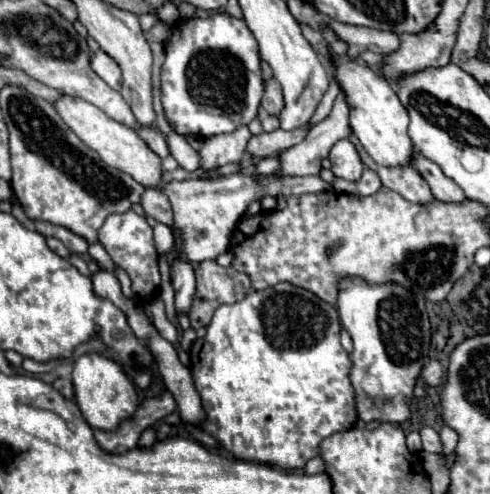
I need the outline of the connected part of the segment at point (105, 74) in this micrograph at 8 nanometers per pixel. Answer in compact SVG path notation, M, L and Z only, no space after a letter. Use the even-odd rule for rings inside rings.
M97 51L97 53L93 55L93 71L95 71L111 89L115 89L115 91L121 89L121 83L123 83L123 79L121 79L121 69L119 69L119 65L117 65L105 51Z

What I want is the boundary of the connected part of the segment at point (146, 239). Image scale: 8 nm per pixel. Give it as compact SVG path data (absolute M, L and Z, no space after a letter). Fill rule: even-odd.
M133 209L125 211L125 213L109 215L109 219L103 223L103 227L99 231L99 243L105 247L105 251L113 259L113 263L123 267L129 273L129 277L133 281L133 293L137 299L147 299L147 297L155 295L155 291L159 289L159 283L161 283L159 265L157 265L157 249L153 243L153 229L141 215L137 215Z

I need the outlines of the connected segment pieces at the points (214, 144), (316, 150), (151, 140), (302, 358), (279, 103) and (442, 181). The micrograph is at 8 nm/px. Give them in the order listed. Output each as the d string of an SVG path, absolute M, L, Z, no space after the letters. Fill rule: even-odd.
M241 127L233 133L215 135L211 139L205 139L199 157L203 169L217 169L227 163L239 163L243 159L245 147L247 147L247 127Z
M339 91L335 103L333 103L333 109L331 113L321 121L317 123L315 127L309 129L309 133L305 135L305 139L289 149L285 149L283 153L279 153L279 161L281 161L281 171L277 175L317 175L319 169L321 169L321 161L329 155L331 147L339 141L339 139L345 139L351 135L351 125L349 125L349 103L345 99L345 93ZM317 159L319 159L319 165L317 165Z
M143 127L137 133L149 145L149 149L153 149L159 157L167 157L169 155L169 147L167 147L167 141L165 141L161 131L157 131L153 127Z
M279 283L279 285L269 287L265 291L253 291L245 299L241 299L241 301L237 301L233 305L221 305L215 311L213 321L207 327L205 339L197 341L193 345L193 349L191 349L191 373L193 373L193 379L195 379L195 387L197 387L199 395L201 395L203 409L207 413L207 421L203 423L203 431L213 435L229 453L233 453L235 459L265 463L265 465L279 467L279 469L303 469L309 459L319 455L319 443L323 439L327 439L333 433L351 429L355 425L355 421L357 421L353 387L351 387L351 381L349 381L351 359L345 353L345 349L341 347L341 343L339 343L339 331L341 331L341 325L339 325L339 317L337 317L335 307L331 307L325 301L321 301L311 291L299 289L299 287L289 285L289 283Z
M275 79L265 83L265 95L263 95L261 105L269 115L279 117L281 107L283 107L283 95L281 95L281 85Z
M417 153L413 159L413 167L429 183L435 199L445 201L445 203L465 203L467 197L461 191L461 187L457 187L449 177L445 177L441 167L437 167L437 163L433 163L433 161L425 159L421 153Z

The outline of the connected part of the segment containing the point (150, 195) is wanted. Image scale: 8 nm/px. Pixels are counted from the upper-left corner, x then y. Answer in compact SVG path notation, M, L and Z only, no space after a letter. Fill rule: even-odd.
M145 189L141 195L141 205L145 207L145 213L151 215L155 221L161 221L165 225L173 225L173 211L167 195L159 189Z

